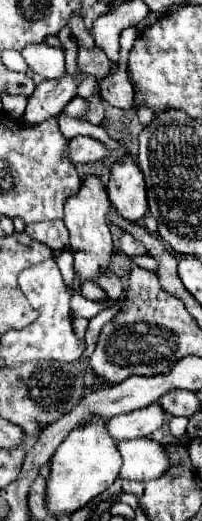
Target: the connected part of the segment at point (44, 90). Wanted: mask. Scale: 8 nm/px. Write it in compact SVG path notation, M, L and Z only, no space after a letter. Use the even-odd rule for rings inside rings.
M70 75L62 77L60 81L42 81L28 97L26 119L32 119L32 123L38 125L48 117L56 117L74 95L76 83Z

